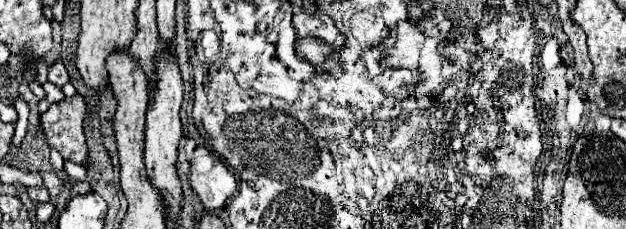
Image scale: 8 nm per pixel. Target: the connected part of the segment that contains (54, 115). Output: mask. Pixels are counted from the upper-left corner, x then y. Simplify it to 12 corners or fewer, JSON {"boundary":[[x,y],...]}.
{"boundary":[[82,95],[52,103],[40,117],[46,145],[64,161],[92,167]]}

